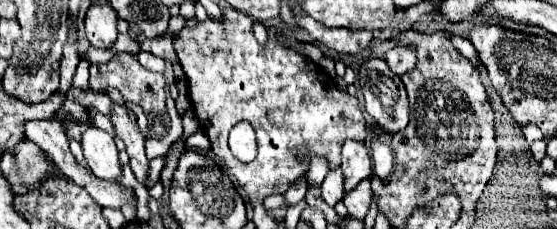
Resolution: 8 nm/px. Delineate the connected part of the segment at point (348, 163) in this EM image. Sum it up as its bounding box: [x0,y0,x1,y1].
[340,140,372,192]

